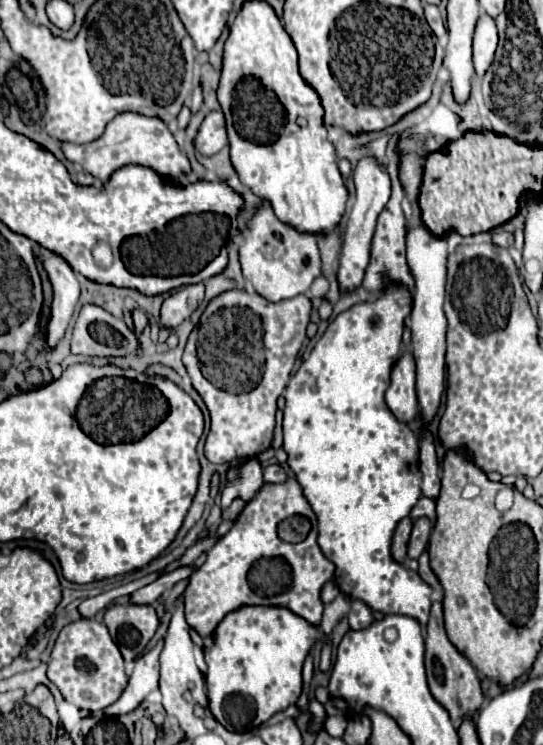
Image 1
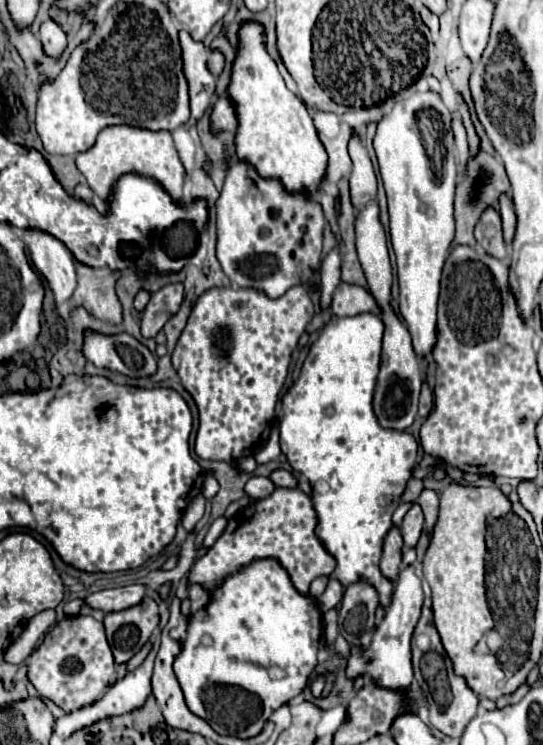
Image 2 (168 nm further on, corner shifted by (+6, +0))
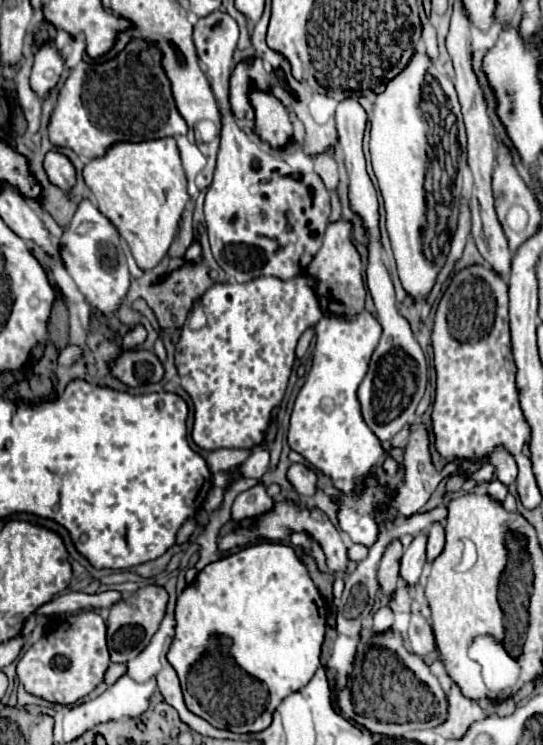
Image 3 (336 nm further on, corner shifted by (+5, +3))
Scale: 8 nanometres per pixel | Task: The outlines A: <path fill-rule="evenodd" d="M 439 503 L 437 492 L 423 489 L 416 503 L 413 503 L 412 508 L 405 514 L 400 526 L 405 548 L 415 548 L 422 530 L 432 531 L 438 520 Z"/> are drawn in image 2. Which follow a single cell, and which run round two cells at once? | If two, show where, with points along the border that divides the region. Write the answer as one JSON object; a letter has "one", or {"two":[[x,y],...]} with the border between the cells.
{"A":{"two":[[416,503],[422,510],[425,528]]}}

